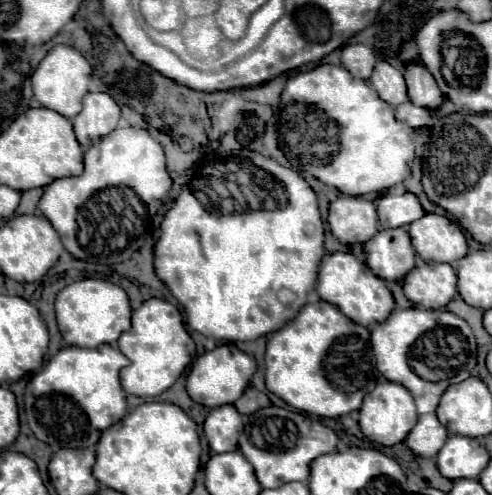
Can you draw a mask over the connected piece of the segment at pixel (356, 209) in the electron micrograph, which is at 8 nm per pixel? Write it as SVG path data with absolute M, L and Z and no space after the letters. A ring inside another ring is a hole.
M339 196L329 206L327 218L333 236L341 244L355 244L367 242L377 234L377 214L375 204L361 196Z

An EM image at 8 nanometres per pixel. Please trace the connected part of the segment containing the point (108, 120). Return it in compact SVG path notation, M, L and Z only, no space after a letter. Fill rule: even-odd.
M89 92L83 98L83 110L73 118L73 128L83 150L93 146L101 136L117 128L121 108L105 92Z

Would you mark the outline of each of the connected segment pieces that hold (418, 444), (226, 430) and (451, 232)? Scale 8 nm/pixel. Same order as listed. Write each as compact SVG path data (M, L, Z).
M435 412L421 414L415 428L407 434L405 444L417 454L425 458L435 458L435 454L441 450L443 442L447 440L445 426L439 424L435 418Z
M217 406L209 412L203 430L211 452L219 454L237 448L237 440L243 432L243 420L235 406Z
M425 214L411 222L409 236L415 252L425 262L455 262L469 250L461 228L439 214Z

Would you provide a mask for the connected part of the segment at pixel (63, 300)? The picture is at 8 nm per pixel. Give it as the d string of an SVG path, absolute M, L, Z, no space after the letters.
M85 278L65 286L55 298L55 312L59 330L71 346L95 348L99 344L115 344L131 328L131 304L125 290L101 278Z

